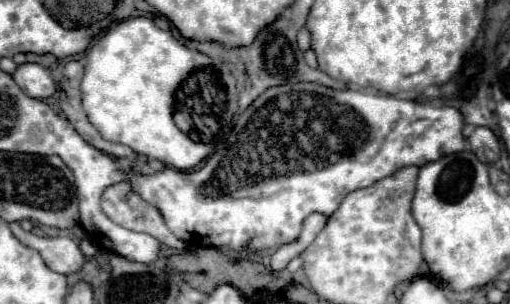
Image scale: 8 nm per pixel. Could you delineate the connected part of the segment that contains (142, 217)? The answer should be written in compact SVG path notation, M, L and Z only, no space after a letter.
M127 182L107 188L101 198L101 206L103 206L103 212L123 228L129 228L135 232L147 232L155 236L159 242L167 244L169 248L177 248L181 252L187 248L185 242L181 242L171 234L171 230L167 230L159 210L155 210L153 206L147 206L147 202L143 202L131 190L131 186L127 186Z

